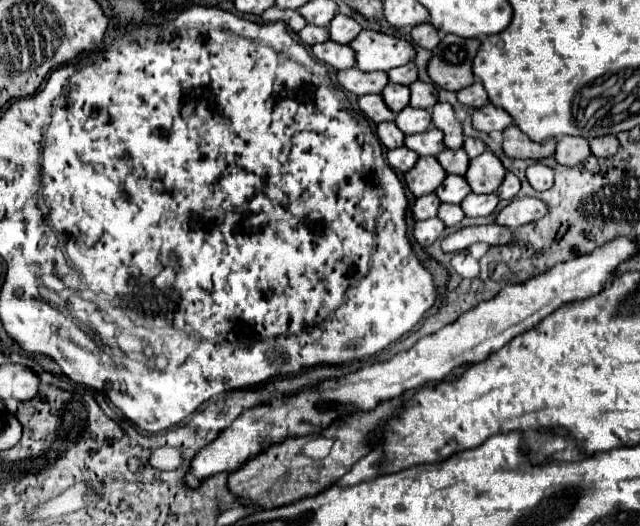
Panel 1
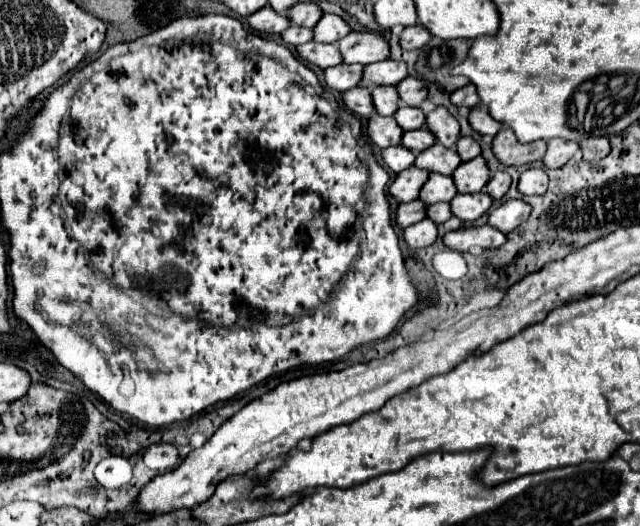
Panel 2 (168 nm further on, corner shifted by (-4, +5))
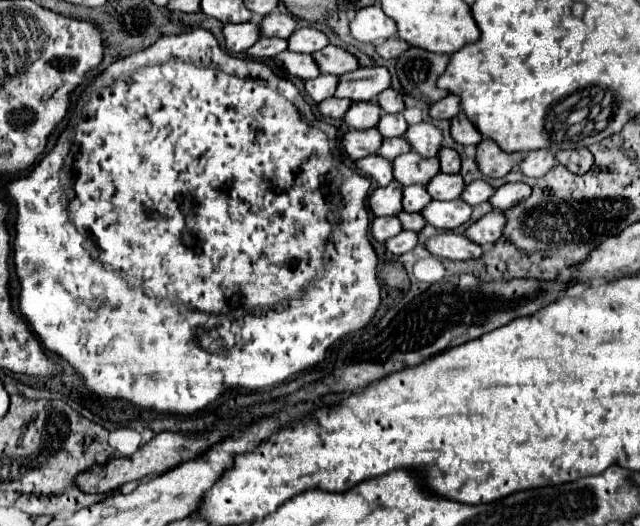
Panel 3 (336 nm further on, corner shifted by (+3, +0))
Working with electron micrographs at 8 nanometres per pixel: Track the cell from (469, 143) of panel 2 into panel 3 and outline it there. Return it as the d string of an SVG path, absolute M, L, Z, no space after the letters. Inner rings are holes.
M440 148L438 158L440 158L440 172L458 174L458 170L460 170L460 156L458 156L456 150L452 150L452 148Z

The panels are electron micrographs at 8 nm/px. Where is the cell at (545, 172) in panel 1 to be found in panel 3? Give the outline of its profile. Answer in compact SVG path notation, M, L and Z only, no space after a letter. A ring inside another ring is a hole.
M514 182L514 184L504 184L504 186L500 186L494 194L492 194L492 198L488 200L490 204L492 204L492 208L494 210L508 210L508 208L512 208L514 204L518 204L520 200L526 200L528 196L532 194L532 188L528 188L528 184L524 184L524 182Z

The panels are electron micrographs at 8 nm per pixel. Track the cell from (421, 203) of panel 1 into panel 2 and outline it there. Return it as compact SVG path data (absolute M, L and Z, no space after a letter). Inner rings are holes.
M421 199L409 201L409 203L401 203L397 209L397 225L399 227L409 227L419 223L421 219L427 217L427 205Z

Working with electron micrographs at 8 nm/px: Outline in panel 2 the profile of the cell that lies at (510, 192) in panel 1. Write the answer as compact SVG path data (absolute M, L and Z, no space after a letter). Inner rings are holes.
M497 171L493 177L491 177L491 183L487 183L485 191L493 197L493 199L501 199L507 191L509 191L509 185L511 185L511 175L507 171Z

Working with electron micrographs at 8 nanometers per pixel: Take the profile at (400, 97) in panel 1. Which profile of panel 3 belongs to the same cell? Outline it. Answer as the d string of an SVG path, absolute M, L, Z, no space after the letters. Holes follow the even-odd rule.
M372 100L372 102L360 102L360 104L352 104L348 108L348 112L344 114L344 122L354 128L354 130L368 130L374 128L380 120L380 106Z

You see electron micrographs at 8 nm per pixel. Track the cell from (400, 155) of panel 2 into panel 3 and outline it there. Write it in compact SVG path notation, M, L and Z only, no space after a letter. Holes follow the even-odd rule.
M366 156L356 160L356 168L378 182L378 186L388 186L392 182L392 162L380 158L380 156Z

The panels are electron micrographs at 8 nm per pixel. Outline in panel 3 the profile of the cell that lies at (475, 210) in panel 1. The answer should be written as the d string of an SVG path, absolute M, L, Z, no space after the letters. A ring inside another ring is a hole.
M460 198L450 200L450 202L436 202L434 200L434 202L428 202L426 208L420 214L434 228L436 226L454 226L454 228L458 228L460 224L464 224L470 218L472 206L464 204Z

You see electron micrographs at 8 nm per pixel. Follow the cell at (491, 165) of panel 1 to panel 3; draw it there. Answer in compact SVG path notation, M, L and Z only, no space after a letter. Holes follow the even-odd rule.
M436 174L426 190L432 200L456 200L464 190L464 180L460 174Z

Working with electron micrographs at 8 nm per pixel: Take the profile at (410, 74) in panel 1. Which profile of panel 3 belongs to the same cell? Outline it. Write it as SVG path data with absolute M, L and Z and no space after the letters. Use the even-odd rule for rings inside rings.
M380 66L358 68L338 78L338 88L334 96L348 98L352 102L368 102L374 100L388 86L390 86L390 74L386 68Z

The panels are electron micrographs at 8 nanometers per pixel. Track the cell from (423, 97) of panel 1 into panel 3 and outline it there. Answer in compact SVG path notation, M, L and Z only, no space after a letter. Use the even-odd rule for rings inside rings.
M386 88L384 92L380 92L378 98L376 98L376 102L378 102L378 106L380 106L384 112L396 114L396 112L402 112L402 110L404 110L402 94L398 94L398 92L392 90L392 88Z

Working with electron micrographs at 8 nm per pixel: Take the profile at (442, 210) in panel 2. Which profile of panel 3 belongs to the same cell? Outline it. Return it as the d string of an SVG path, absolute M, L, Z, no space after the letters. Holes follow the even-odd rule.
M400 212L396 216L402 224L404 230L412 230L412 232L420 232L426 226L426 220L420 214L408 214L408 212Z

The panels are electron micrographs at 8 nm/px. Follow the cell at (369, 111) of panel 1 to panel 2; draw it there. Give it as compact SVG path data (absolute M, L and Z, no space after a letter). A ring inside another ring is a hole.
M355 87L347 93L343 93L343 101L349 111L361 117L371 117L375 113L375 105L371 99L371 91L367 87Z

